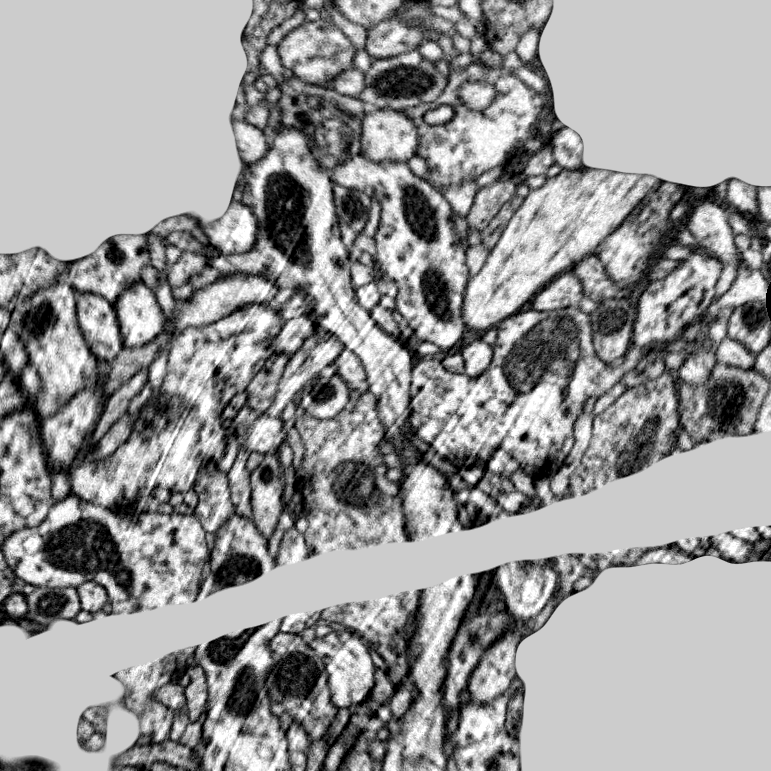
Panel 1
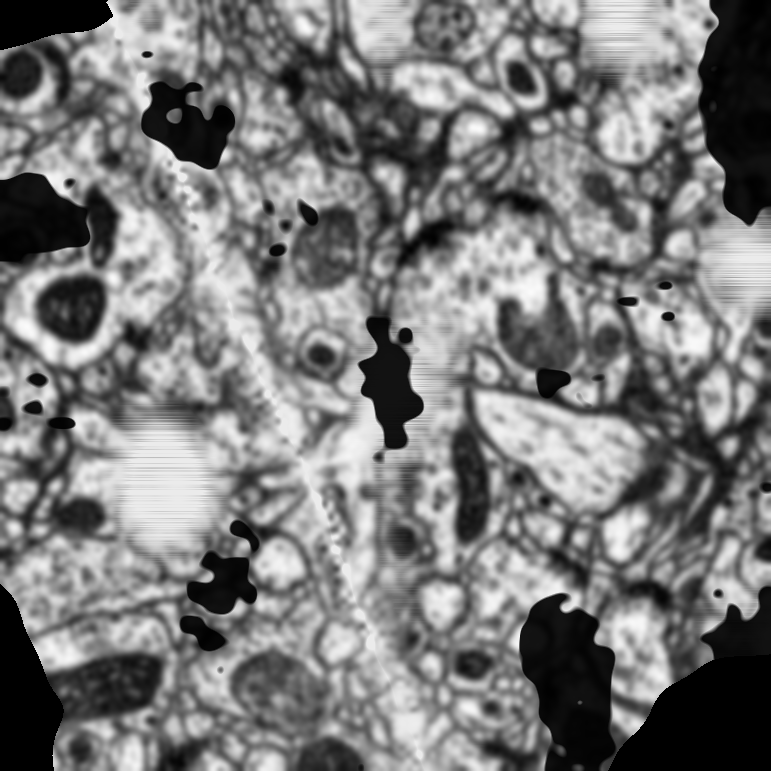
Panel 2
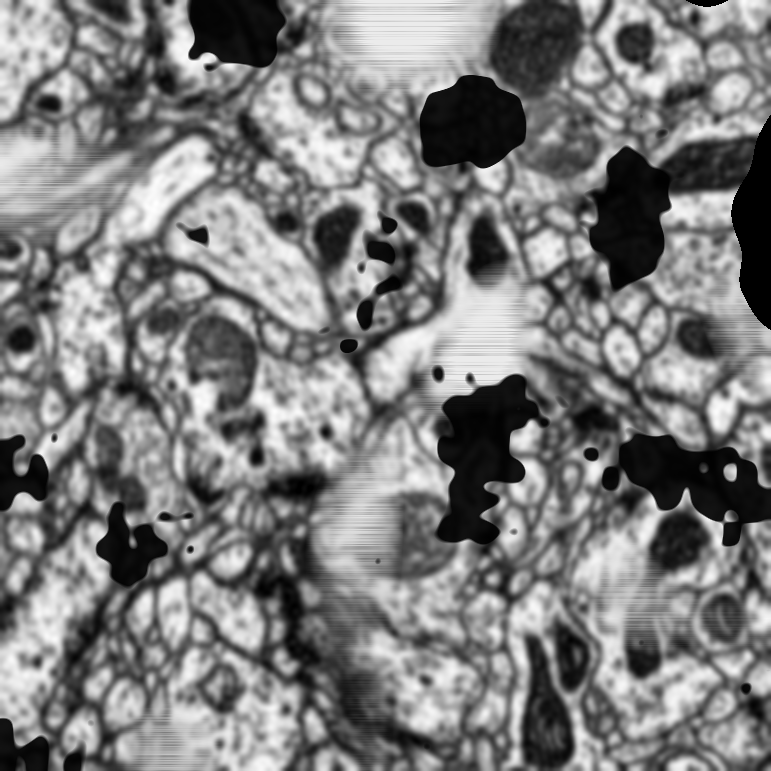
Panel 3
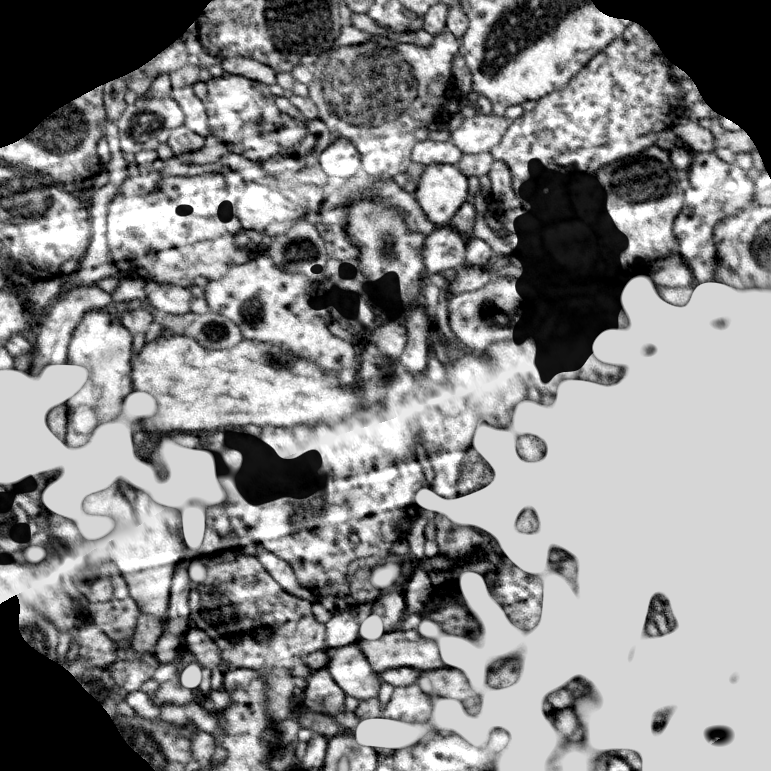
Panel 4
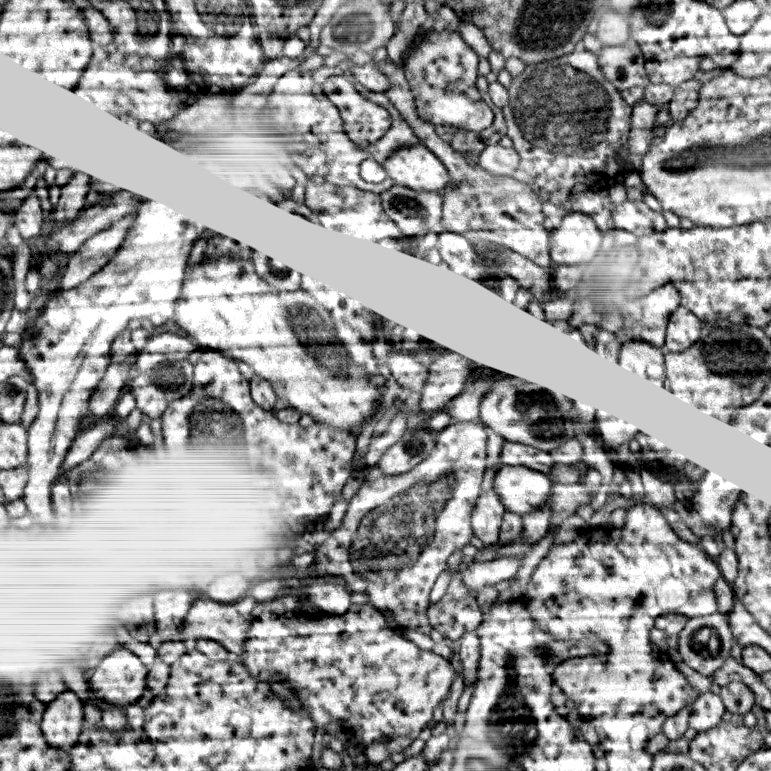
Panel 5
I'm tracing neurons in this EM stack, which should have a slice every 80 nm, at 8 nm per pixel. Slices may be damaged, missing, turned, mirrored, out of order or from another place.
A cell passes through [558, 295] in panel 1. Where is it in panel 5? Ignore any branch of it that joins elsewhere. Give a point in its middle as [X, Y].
[165, 347]

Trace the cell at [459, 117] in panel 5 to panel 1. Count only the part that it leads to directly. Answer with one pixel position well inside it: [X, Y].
[319, 50]

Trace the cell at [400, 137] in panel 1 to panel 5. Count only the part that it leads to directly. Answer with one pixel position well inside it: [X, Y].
[413, 166]

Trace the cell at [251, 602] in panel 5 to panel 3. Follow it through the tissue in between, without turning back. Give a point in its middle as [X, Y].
[235, 614]

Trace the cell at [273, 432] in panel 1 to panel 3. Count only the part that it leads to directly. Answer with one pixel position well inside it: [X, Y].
[528, 482]

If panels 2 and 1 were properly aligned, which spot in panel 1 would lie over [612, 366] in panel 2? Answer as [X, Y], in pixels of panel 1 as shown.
[607, 293]

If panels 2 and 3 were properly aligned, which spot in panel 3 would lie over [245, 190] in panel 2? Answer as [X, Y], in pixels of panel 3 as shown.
[486, 630]

